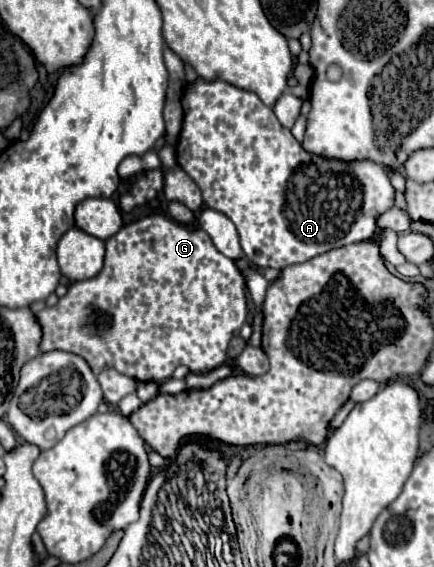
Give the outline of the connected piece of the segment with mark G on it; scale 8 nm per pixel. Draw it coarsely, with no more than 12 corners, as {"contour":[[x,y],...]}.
{"contour":[[151,214],[35,314],[41,352],[165,382],[225,364],[239,266]]}

